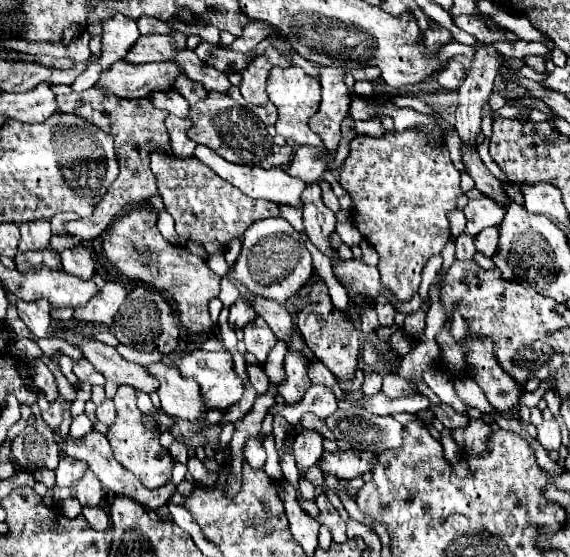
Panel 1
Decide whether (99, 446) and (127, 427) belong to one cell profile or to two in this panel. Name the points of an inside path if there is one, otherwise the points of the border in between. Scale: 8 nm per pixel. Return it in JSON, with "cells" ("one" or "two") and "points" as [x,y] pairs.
{"cells":"two","points":[[107,436],[116,460],[123,464],[124,468],[127,468],[134,476],[137,476],[138,480],[146,488],[156,489],[171,481]]}

